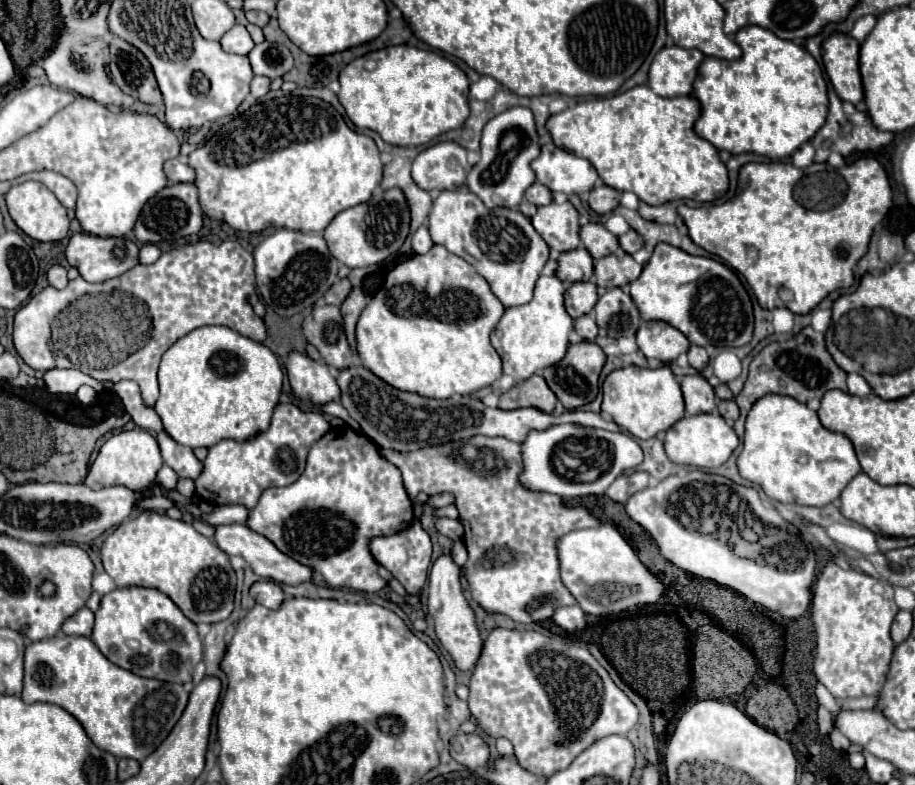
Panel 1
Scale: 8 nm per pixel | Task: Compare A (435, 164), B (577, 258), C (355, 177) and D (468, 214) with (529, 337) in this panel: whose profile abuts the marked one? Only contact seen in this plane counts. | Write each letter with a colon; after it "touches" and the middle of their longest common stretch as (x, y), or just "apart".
A: apart
B: touches (562, 280)
C: apart
D: touches (526, 302)

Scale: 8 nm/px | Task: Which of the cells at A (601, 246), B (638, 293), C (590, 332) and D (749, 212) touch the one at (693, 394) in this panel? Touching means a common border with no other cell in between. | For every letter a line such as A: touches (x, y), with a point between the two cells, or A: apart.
A: apart
B: apart
C: apart
D: apart

